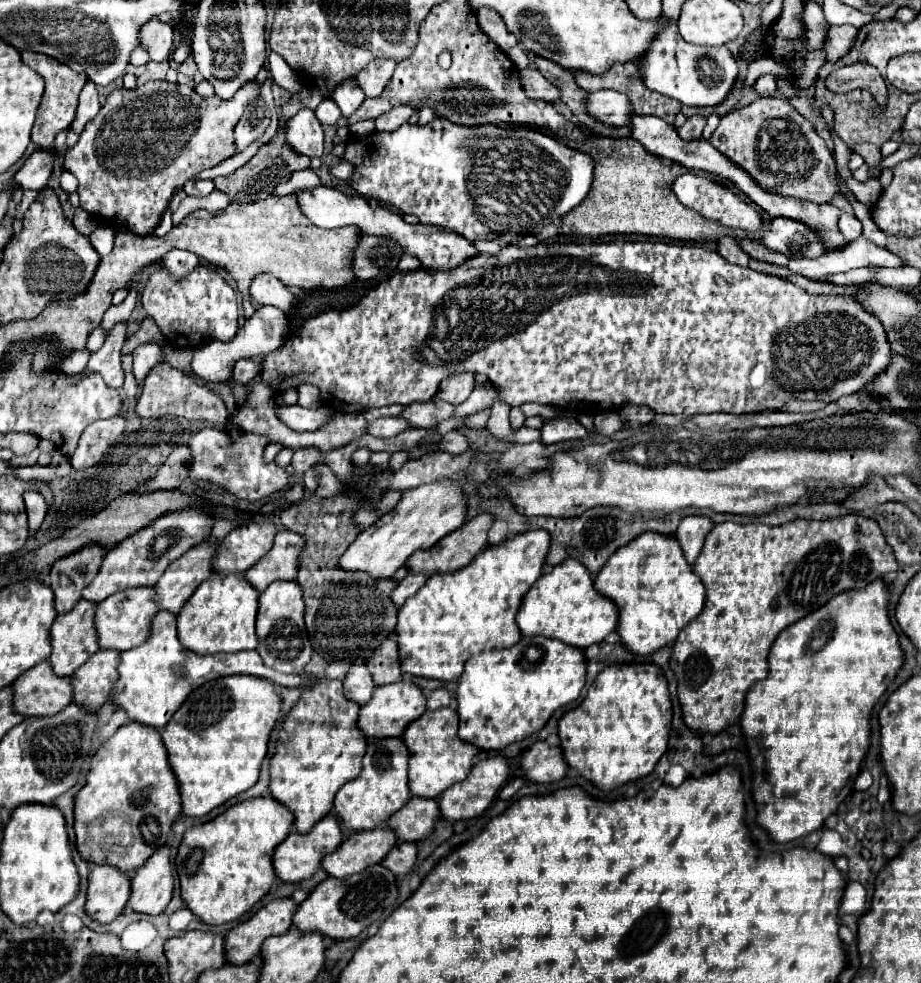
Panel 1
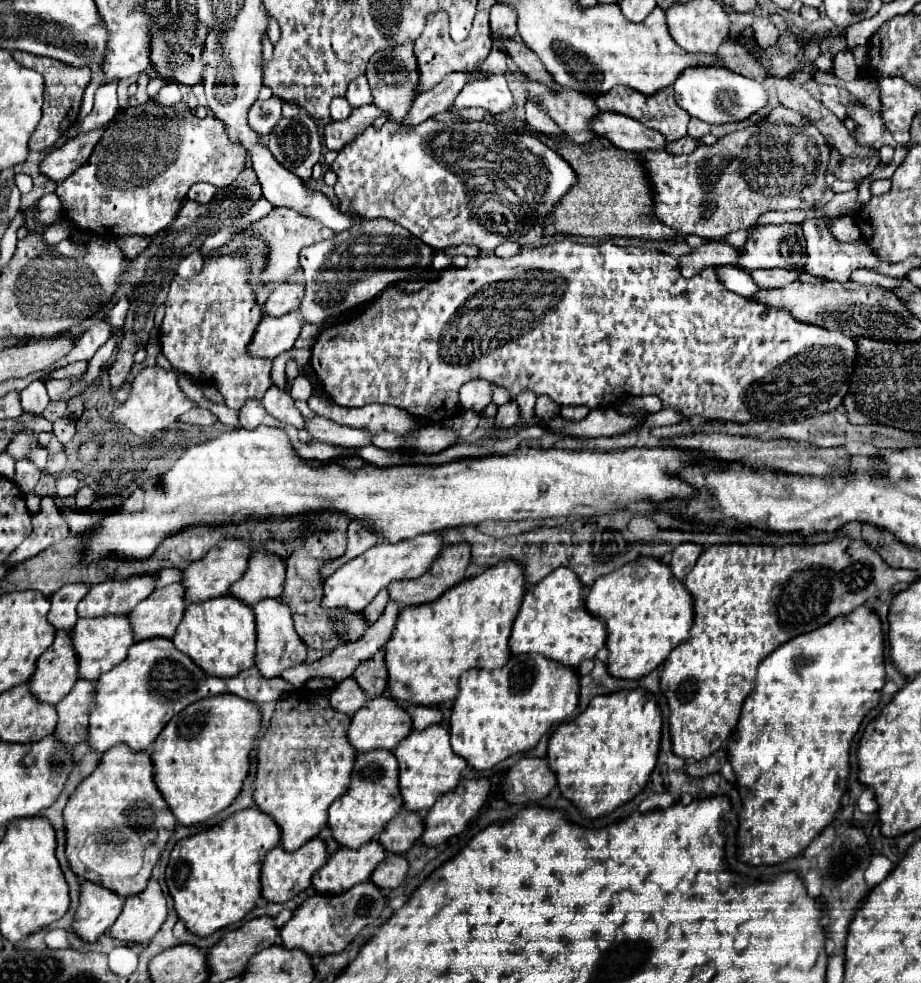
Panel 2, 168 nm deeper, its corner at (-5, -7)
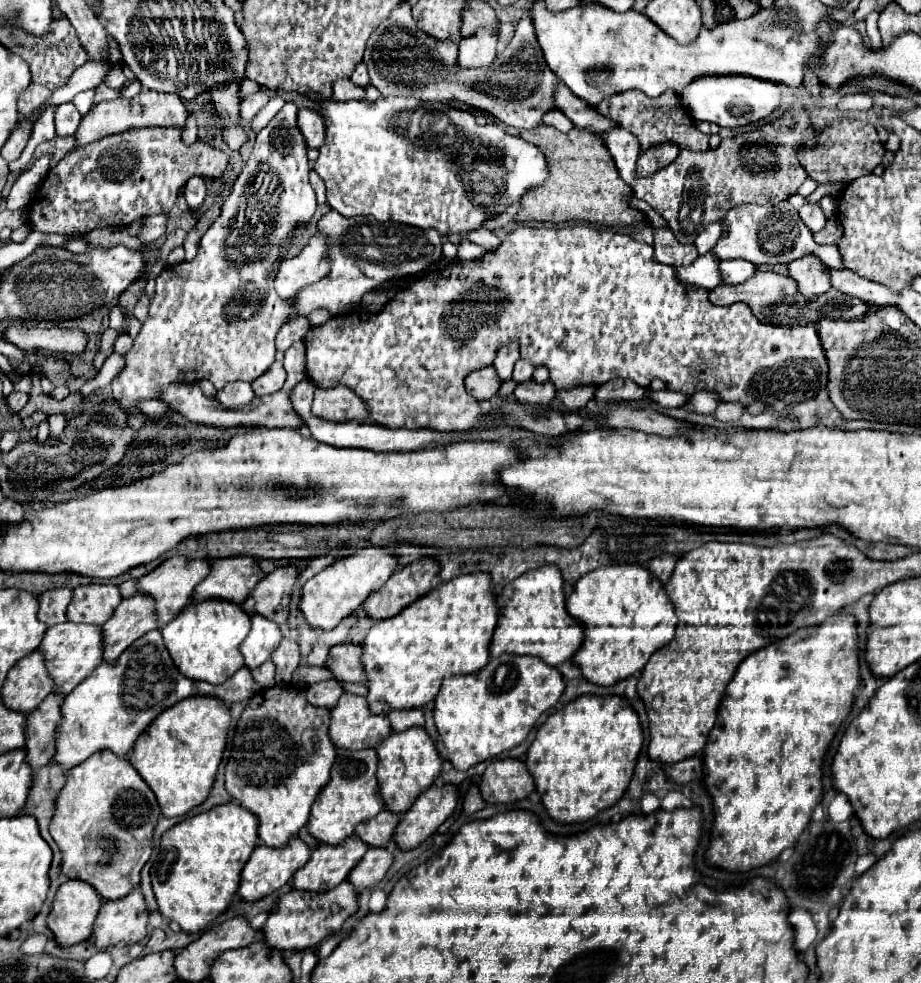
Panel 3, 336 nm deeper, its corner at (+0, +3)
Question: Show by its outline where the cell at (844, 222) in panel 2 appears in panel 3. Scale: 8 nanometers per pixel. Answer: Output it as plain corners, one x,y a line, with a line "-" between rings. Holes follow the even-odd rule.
805,204
799,208
799,218
803,220
803,224
811,230
811,232
819,232
821,228
825,228
825,216
819,208
819,204

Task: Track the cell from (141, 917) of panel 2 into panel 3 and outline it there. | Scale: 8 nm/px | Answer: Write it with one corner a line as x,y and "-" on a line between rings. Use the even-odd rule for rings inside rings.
135,888
123,900
105,900
93,924
93,944
99,950
109,946
129,946
147,934
147,906

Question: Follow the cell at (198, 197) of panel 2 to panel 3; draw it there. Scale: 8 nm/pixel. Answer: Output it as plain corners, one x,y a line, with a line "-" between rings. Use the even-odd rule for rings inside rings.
193,176
185,188
183,188
183,194
187,198
187,204
189,204
189,210
199,210
203,206
203,200
207,196
207,188
205,188
205,180
201,176

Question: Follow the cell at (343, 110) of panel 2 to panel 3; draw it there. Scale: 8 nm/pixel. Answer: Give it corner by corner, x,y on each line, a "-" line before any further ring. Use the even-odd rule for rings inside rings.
341,78
333,84
333,98
335,100
363,100
365,98
365,88
353,84
349,78

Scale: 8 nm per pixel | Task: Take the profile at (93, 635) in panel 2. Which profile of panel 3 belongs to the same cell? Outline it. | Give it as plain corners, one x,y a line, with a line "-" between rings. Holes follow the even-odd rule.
63,622
57,626
51,626
39,648
45,658
45,668
49,672
49,678
53,680
53,692
67,696
89,672
93,672
103,662
103,642
101,642
101,626
93,624
75,624
75,622

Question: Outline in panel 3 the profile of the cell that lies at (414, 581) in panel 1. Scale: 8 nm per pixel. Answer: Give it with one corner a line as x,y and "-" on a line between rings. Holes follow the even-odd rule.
267,660
261,668
251,670
253,672
253,680
257,680
257,684
261,688
271,688
273,686
273,674
275,674
275,664
271,660

